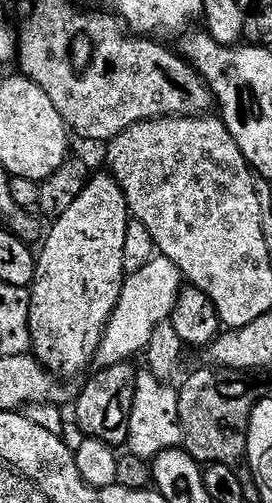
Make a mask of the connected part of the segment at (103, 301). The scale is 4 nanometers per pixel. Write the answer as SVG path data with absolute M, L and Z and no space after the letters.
M109 173L102 174L103 175L92 174L90 178L88 178L85 189L81 189L81 197L77 197L77 201L73 201L73 205L69 205L69 209L65 209L65 213L50 224L51 232L49 232L48 235L46 232L45 238L42 240L41 246L37 251L35 280L33 280L29 288L31 304L29 305L28 332L31 335L31 351L35 358L56 377L75 377L71 375L79 375L87 366L90 368L92 364L94 364L95 354L97 353L99 342L103 336L103 328L106 327L111 319L113 309L121 297L121 289L123 288L123 280L125 278L123 262L125 261L125 233L127 232L127 224L129 222L129 212L127 210L125 195L119 182Z

